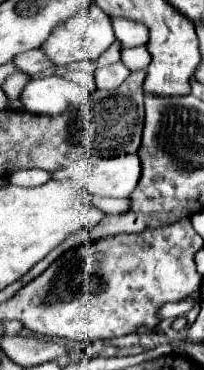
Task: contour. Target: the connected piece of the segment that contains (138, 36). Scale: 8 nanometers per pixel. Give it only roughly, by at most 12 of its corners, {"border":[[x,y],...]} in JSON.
{"border":[[111,17],[123,47],[143,45],[149,31],[141,23]]}

